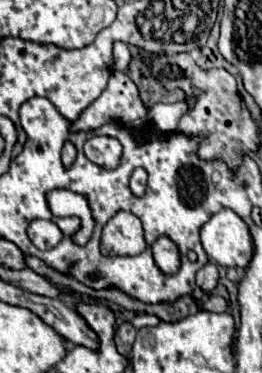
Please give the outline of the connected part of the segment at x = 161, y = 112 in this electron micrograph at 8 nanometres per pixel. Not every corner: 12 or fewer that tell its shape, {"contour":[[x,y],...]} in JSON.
{"contour":[[184,101],[158,103],[150,113],[154,131],[174,133],[178,119],[186,113]]}

